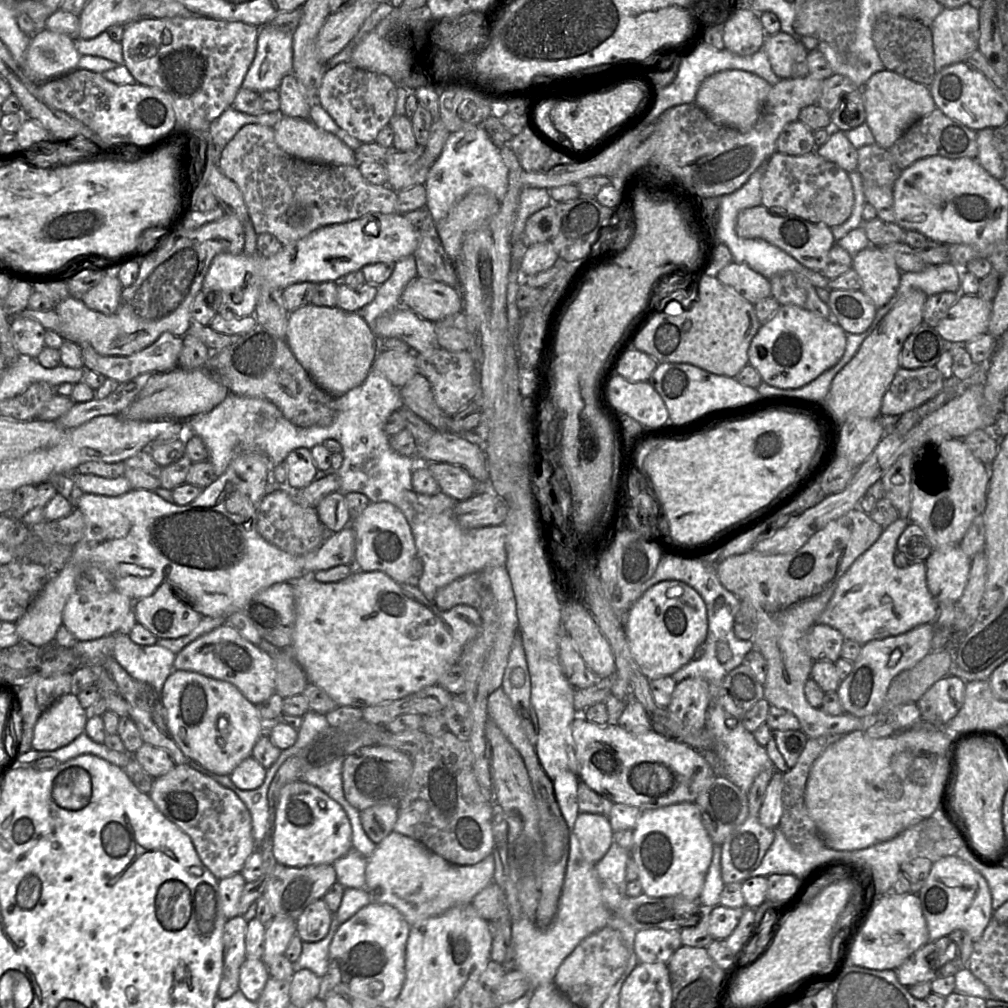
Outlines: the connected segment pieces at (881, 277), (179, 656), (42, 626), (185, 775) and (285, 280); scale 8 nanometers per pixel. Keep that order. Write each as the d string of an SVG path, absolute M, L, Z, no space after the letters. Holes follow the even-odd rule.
M869 245L859 251L852 261L861 282L861 291L873 302L876 309L887 304L895 295L901 271L894 260L877 246Z
M227 622L197 638L175 654L173 667L174 670L196 672L229 682L254 705L276 693L273 657L247 641Z
M252 450L238 453L230 462L225 472L217 477L209 486L202 489L202 492L190 503L179 505L174 502L166 501L153 490L132 489L120 496L104 496L88 493L79 493L75 498L74 506L78 508L85 521L85 531L82 539L73 546L70 559L61 569L59 575L49 579L36 599L27 609L27 611L16 621L17 633L20 640L35 646L42 646L54 640L57 630L62 625L62 614L68 598L77 589L78 570L83 565L96 564L105 569L111 576L115 588L121 593L130 597L135 604L138 599L152 595L156 589L163 583L170 584L173 592L183 602L187 602L195 611L206 617L228 617L235 612L242 611L252 596L275 583L288 582L297 579L305 574L314 574L320 570L326 570L338 565L354 565L355 556L355 535L351 525L345 526L340 531L333 533L329 538L323 540L318 549L306 555L291 555L273 544L267 542L257 530L257 511L261 500L267 494L267 485L271 476L271 462L269 458L259 450ZM232 492L244 495L244 508L238 513L230 512L226 507L226 499Z
M176 765L167 774L153 779L148 795L158 810L190 837L201 862L216 879L222 880L239 873L247 858L256 850L252 836L251 815L245 804L232 790L189 765Z
M371 213L361 218L320 227L275 255L217 254L204 278L204 289L220 291L218 313L235 317L253 315L261 290L284 290L291 284L332 281L339 283L347 274L379 262L397 262L413 254L418 245L418 229L398 213Z

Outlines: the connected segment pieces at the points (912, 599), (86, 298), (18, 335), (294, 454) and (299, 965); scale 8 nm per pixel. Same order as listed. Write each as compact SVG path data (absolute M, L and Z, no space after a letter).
M900 518L886 527L879 538L860 555L845 574L840 578L833 596L817 619L817 623L837 629L845 639L855 640L861 645L873 639L884 639L905 633L914 627L931 623L936 615L938 602L930 593L926 579L925 561L911 562L907 567L894 564L897 541L910 523L909 519Z
M118 268L108 271L97 285L82 296L81 300L89 309L106 315L116 312L124 288L117 278L117 272Z
M20 316L10 319L10 328L19 354L36 359L45 347L46 329L39 322Z
M297 447L291 450L286 458L287 488L303 488L308 486L318 471L312 457L311 449Z
M333 914L329 931L323 939L317 942L303 941L301 954L294 963L294 970L309 969L323 979L329 967L329 946L340 925L341 923Z

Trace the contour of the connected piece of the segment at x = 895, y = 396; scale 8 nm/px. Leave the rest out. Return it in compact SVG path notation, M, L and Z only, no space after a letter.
M936 366L898 368L882 398L881 416L902 415L917 409L942 390L944 380Z

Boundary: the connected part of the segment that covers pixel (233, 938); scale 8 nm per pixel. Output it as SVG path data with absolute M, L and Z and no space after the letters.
M243 916L230 918L225 923L222 974L217 989L218 999L227 999L239 989L240 967L246 959L247 923Z

